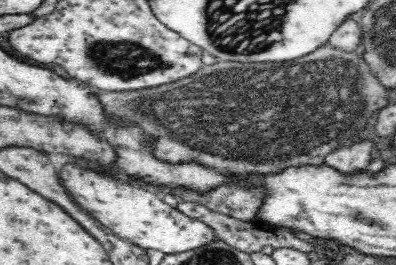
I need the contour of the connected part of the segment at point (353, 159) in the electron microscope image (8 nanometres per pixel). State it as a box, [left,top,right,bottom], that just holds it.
[325,142,371,172]

